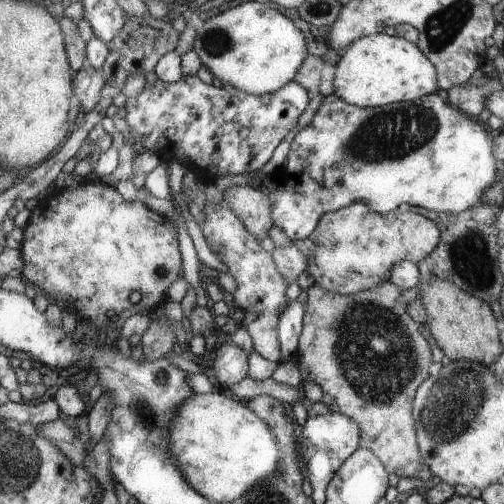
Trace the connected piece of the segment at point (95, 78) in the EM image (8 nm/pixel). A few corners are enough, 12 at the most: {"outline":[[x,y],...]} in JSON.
{"outline":[[84,66],[74,78],[74,94],[84,112],[100,100],[102,69]]}

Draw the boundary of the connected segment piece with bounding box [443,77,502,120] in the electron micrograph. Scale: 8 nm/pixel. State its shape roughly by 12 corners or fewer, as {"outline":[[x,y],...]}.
{"outline":[[500,77],[482,86],[453,86],[443,94],[450,106],[478,120],[486,98],[502,89]]}

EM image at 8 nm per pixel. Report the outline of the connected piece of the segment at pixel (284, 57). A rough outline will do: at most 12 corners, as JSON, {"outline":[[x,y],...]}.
{"outline":[[271,4],[206,20],[192,50],[246,94],[292,82],[308,46]]}

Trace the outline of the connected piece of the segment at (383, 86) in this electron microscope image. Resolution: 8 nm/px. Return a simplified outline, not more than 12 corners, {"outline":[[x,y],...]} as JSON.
{"outline":[[364,35],[338,52],[338,98],[363,109],[440,92],[417,44]]}

